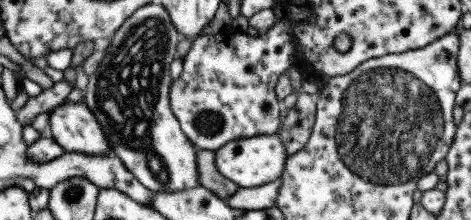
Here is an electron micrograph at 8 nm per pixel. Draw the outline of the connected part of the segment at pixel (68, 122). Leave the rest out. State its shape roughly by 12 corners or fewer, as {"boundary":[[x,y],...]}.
{"boundary":[[83,102],[57,105],[50,133],[65,152],[108,155],[102,125]]}

